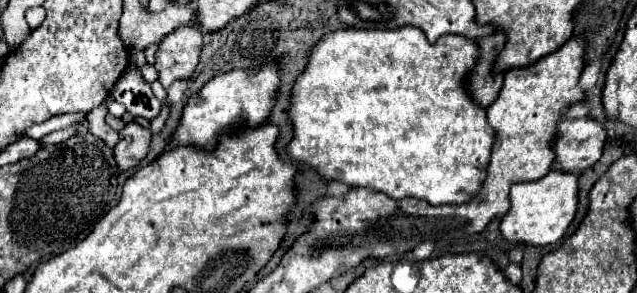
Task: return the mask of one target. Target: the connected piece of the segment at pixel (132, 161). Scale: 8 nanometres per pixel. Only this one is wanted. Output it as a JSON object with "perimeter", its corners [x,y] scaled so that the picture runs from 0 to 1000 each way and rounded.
{"perimeter":[[[196,420],[196,433],[187,447],[187,481],[181,495],[181,549],[190,584],[212,570],[234,509],[237,481],[237,440],[228,440],[215,420]]]}

